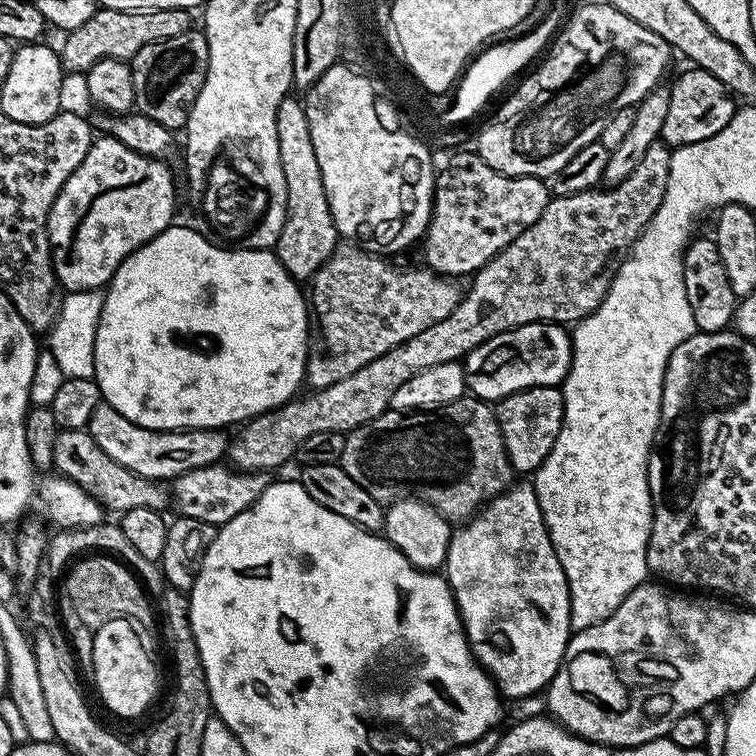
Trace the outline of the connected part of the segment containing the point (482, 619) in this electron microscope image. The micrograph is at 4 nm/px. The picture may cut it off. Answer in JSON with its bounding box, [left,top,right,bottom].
[442,483,574,700]

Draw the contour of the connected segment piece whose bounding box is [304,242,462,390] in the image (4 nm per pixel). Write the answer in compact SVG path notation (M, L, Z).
M344 242L333 250L327 262L312 275L310 281L312 293L309 291L306 296L308 301L308 361L304 371L304 378L309 389L315 390L326 386L334 386L334 382L342 382L342 378L350 378L350 374L354 374L354 370L362 370L362 366L374 362L374 358L394 350L399 344L405 344L410 338L418 335L423 328L430 327L434 322L442 322L442 318L446 318L446 314L450 314L450 310L454 310L460 304L462 288L456 285L459 283L453 277L441 276L440 273L432 271L427 266L399 268L398 265L391 264L388 260L391 259L374 252L368 252L365 248L360 247L359 244Z

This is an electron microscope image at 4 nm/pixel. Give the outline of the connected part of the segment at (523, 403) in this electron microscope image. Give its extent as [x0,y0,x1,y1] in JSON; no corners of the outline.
[495,386,564,474]

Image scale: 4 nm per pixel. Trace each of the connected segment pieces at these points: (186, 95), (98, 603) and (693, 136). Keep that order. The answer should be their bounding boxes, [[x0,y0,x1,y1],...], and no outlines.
[[130,30,210,129],[62,554,154,630],[660,66,738,148]]

